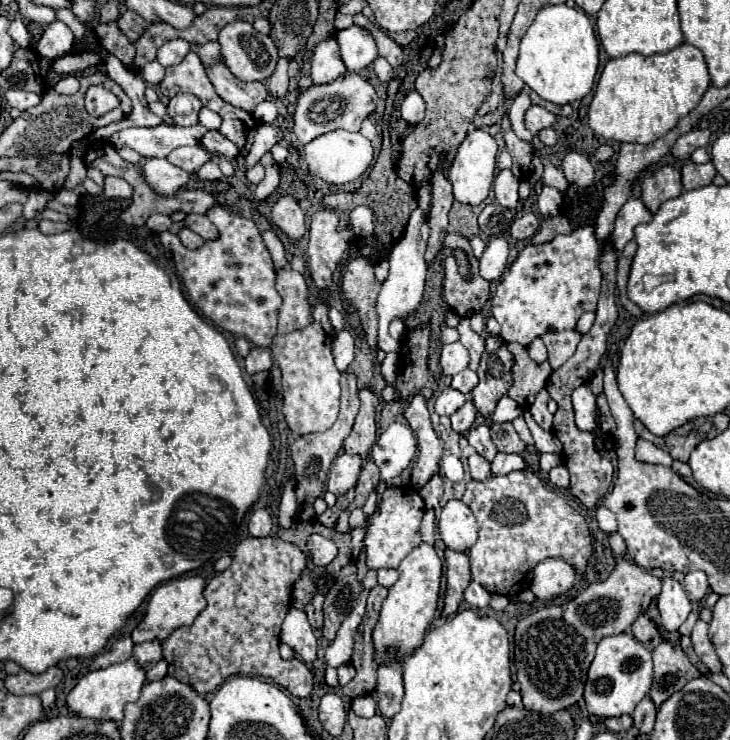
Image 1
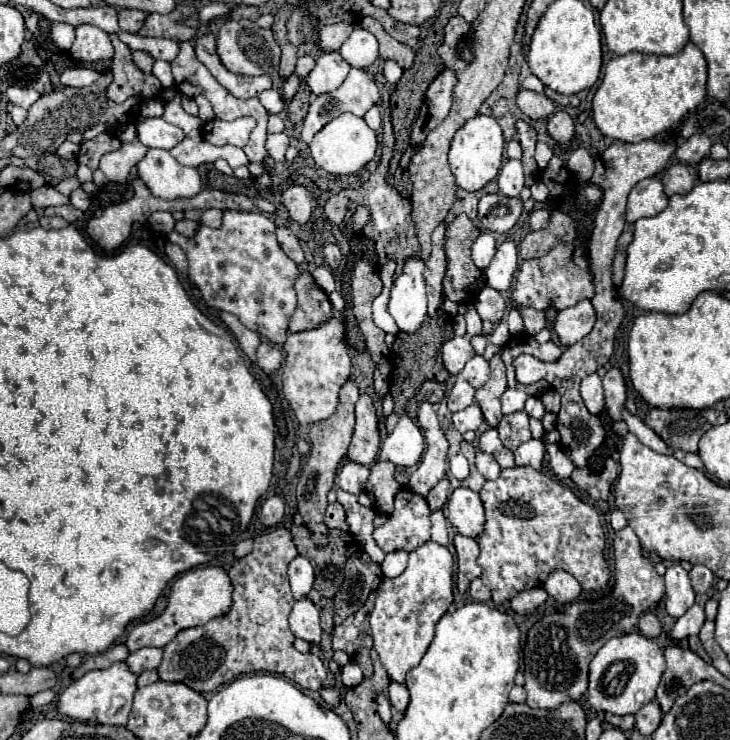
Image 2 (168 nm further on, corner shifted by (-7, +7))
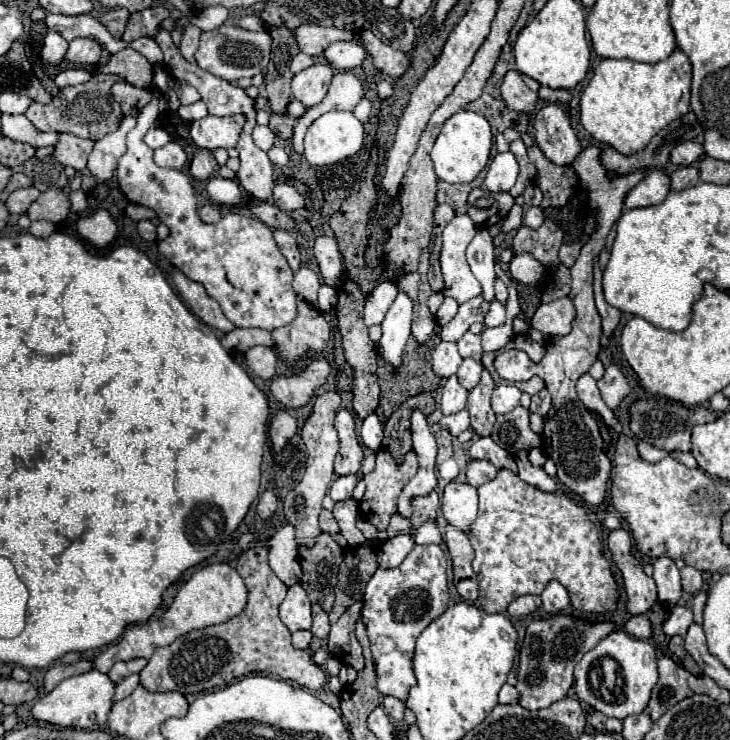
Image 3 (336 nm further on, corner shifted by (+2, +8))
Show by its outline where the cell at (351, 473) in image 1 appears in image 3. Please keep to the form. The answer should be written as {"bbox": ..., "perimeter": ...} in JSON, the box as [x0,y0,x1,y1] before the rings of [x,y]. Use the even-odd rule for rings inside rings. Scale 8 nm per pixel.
{"bbox":[329,476,357,502],"perimeter":[[[339,476],[333,486],[329,488],[329,494],[335,502],[341,502],[341,500],[349,500],[353,498],[353,488],[357,484],[357,476]]]}

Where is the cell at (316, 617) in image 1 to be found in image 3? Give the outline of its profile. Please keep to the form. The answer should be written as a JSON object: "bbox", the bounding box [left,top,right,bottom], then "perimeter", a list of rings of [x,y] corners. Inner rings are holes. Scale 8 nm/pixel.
{"bbox":[311,604,329,638],"perimeter":[[[313,604],[313,626],[311,626],[311,632],[317,638],[327,638],[329,636],[329,618],[327,618],[327,614],[323,612],[323,608],[319,604]]]}

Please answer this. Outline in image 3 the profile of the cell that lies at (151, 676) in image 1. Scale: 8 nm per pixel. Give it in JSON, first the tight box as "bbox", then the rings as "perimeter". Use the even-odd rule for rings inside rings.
{"bbox":[113,674,139,702],"perimeter":[[[131,674],[131,676],[127,676],[121,684],[117,684],[117,688],[115,688],[115,696],[113,696],[113,702],[127,698],[137,686],[139,686],[139,674]]]}

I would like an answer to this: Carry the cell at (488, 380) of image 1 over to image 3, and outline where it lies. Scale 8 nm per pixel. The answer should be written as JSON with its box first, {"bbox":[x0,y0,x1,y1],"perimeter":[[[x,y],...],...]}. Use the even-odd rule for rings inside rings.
{"bbox":[467,370,495,436],"perimeter":[[[483,370],[481,382],[469,392],[467,410],[471,416],[471,428],[479,436],[491,436],[493,426],[495,426],[495,412],[491,410],[491,404],[489,404],[493,388],[495,388],[495,382],[493,382],[489,370]]]}

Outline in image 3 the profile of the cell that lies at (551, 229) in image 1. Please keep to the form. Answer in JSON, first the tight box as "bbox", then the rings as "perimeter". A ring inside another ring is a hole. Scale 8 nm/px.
{"bbox":[513,220,563,268],"perimeter":[[[545,220],[541,228],[533,230],[527,226],[521,226],[513,238],[513,252],[533,254],[543,266],[553,268],[559,264],[559,248],[563,242],[563,232],[553,220]]]}

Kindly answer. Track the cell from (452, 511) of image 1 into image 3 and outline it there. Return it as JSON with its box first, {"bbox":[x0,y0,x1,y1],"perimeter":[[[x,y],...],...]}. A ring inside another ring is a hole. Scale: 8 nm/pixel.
{"bbox":[441,482,477,532],"perimeter":[[[449,482],[443,490],[441,510],[451,526],[467,532],[477,518],[477,488],[471,484]]]}

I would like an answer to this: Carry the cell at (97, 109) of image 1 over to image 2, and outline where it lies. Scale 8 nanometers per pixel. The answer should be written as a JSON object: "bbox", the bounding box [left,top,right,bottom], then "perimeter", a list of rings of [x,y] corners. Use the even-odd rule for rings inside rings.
{"bbox":[106,33,162,103],"perimeter":[[[112,33],[110,39],[114,43],[116,55],[112,59],[112,69],[110,69],[114,73],[114,81],[106,89],[106,97],[110,97],[110,101],[114,103],[122,103],[132,95],[142,101],[158,97],[162,89],[160,81],[152,73],[142,73],[142,69],[134,65],[132,49],[126,43],[122,43],[116,33]]]}

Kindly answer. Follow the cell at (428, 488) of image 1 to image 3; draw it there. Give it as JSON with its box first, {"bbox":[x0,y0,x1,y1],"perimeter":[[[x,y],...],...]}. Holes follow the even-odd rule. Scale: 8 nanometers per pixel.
{"bbox":[411,494,439,532],"perimeter":[[[429,494],[429,496],[419,496],[413,500],[413,516],[411,516],[411,524],[413,524],[413,532],[417,532],[417,528],[421,524],[425,524],[427,520],[435,520],[435,514],[437,514],[437,508],[439,508],[439,498],[437,494]]]}

